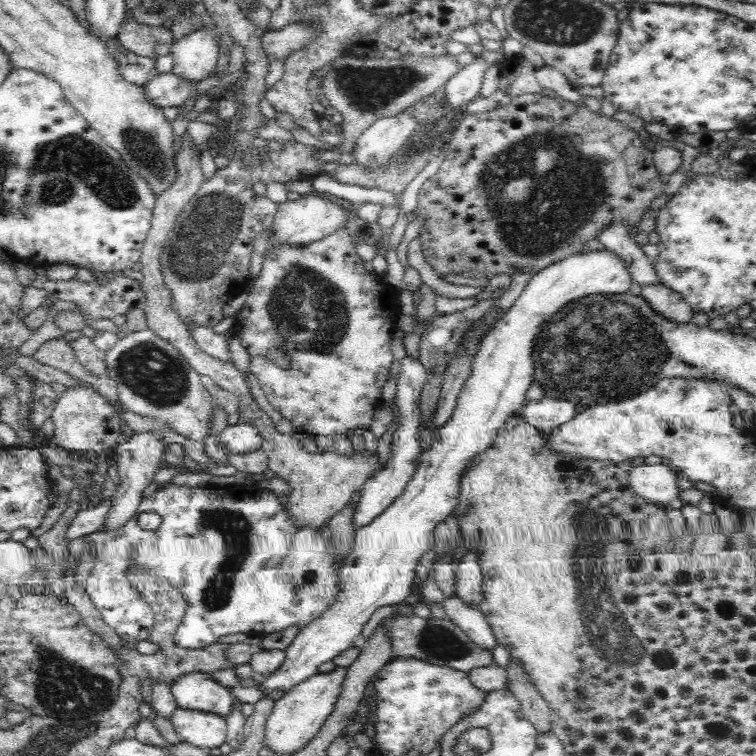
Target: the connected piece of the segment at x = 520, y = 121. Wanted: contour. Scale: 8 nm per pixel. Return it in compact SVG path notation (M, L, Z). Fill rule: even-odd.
M542 93L519 96L506 107L499 107L478 115L463 116L451 135L445 147L446 158L438 171L423 183L417 194L417 205L414 214L422 221L418 230L420 250L426 262L437 274L462 273L470 277L487 277L488 280L504 272L514 274L516 271L536 274L541 268L546 268L570 255L578 255L587 249L582 248L582 242L597 238L604 228L612 222L623 222L627 228L638 224L643 214L651 208L651 202L662 193L663 177L657 172L654 162L654 152L649 149L638 133L620 124L614 117L600 113L592 113L588 108L572 102L543 95Z

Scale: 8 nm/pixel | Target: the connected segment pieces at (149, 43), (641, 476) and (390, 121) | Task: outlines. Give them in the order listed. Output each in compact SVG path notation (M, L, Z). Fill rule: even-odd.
M126 20L126 23L121 25L116 39L130 52L138 56L152 57L154 61L159 56L169 56L175 41L171 27L150 30L148 26L138 26L131 20Z
M662 463L634 466L627 474L630 477L630 486L652 504L667 510L671 508L672 500L680 498L677 476L674 476L673 469Z
M410 110L376 120L364 130L357 146L352 150L357 157L352 168L375 169L378 165L387 163L388 158L400 150L400 146L414 133L415 124Z

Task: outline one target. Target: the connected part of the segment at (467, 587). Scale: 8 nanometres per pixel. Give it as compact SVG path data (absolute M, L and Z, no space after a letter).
M463 552L457 557L456 592L469 606L479 606L483 598L483 573L478 552Z

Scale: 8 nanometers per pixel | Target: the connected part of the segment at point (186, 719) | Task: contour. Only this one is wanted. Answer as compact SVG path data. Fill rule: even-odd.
M174 709L171 723L181 738L203 749L219 747L227 737L226 719L206 711Z

